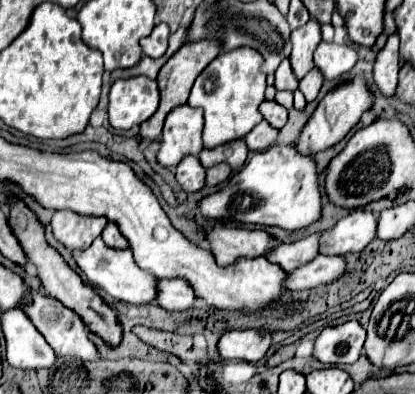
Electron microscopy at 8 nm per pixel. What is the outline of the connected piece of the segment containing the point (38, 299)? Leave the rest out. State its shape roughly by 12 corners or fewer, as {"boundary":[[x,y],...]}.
{"boundary":[[32,291],[24,313],[58,357],[100,359],[84,321]]}

